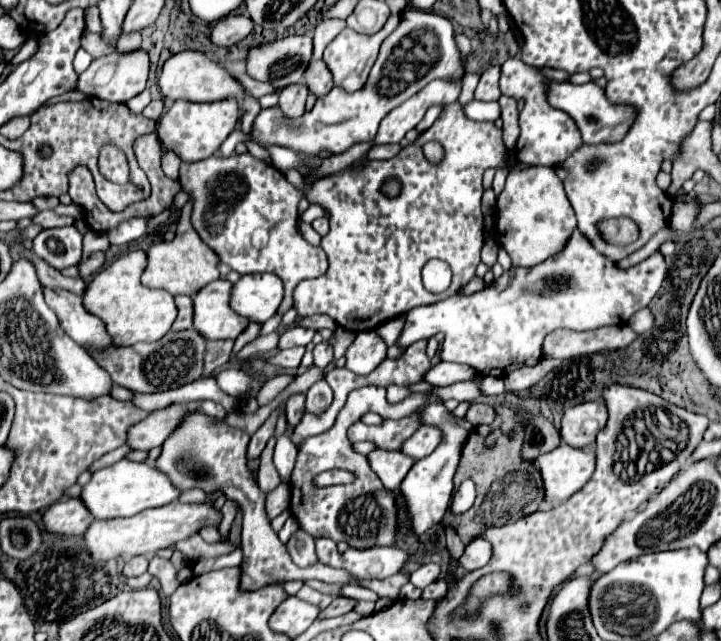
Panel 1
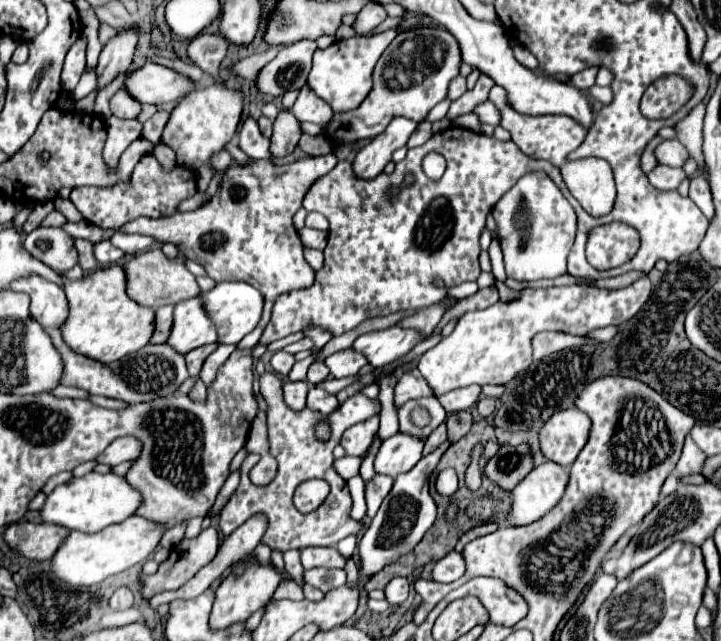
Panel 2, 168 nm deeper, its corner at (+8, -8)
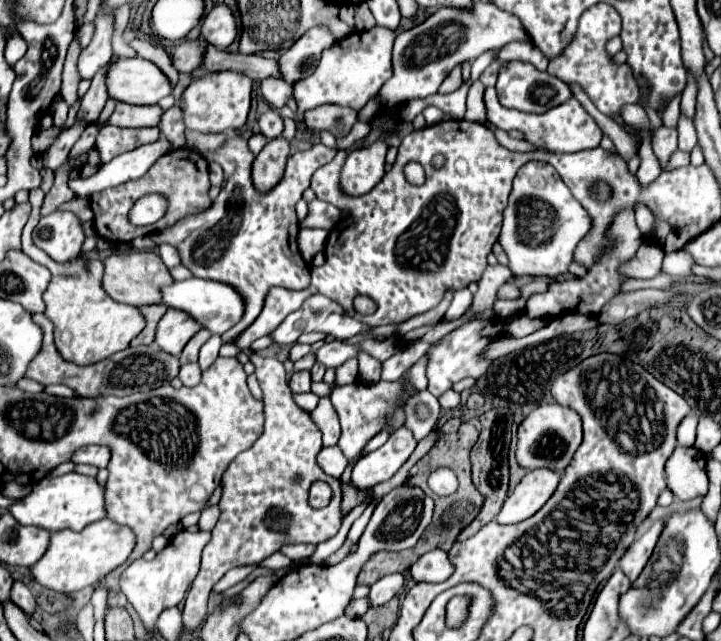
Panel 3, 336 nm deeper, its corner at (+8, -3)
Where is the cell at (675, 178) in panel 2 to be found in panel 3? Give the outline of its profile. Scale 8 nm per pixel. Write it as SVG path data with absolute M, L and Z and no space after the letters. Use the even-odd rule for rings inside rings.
M661 127L653 133L653 153L661 163L661 169L667 169L667 163L671 159L671 155L677 151L677 129L667 129Z

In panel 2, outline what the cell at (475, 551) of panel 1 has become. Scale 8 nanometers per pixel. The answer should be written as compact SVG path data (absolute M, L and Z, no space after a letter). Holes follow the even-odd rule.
M451 550L445 558L435 562L435 566L431 570L431 578L435 582L447 584L447 582L453 582L453 580L461 578L463 572L465 572L465 560L463 560L463 556L459 552Z

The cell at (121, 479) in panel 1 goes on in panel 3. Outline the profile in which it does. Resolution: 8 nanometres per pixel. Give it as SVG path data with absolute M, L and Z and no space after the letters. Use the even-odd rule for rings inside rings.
M81 473L45 477L33 487L33 491L27 497L9 507L9 511L21 525L37 525L47 531L61 531L61 529L81 531L87 525L107 517L105 487L95 477L87 477Z

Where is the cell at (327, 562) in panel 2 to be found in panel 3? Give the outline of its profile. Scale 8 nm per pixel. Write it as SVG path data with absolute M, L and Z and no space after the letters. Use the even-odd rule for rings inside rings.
M285 545L281 549L291 561L309 561L315 553L315 545Z

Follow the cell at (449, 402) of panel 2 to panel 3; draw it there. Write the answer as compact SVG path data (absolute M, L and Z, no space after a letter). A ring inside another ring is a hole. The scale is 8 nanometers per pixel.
M449 389L447 393L443 393L443 395L439 397L439 403L441 403L443 409L457 409L459 403L461 403L461 393Z

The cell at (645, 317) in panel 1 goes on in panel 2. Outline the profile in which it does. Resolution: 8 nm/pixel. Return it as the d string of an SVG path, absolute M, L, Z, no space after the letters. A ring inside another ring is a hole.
M607 326L607 328L597 328L597 330L591 330L585 338L593 340L593 342L609 342L609 338L613 338L617 334L617 328L615 326Z

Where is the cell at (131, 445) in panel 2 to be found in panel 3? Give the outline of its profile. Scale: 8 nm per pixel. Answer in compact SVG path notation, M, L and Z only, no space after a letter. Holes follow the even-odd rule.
M87 445L83 449L77 449L77 453L73 453L73 463L89 463L95 467L107 467L111 457L111 449L105 445Z

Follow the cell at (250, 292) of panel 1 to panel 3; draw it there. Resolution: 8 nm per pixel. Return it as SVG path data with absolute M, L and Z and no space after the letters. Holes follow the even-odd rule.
M193 277L187 281L175 281L173 285L165 287L163 303L167 307L187 311L191 317L195 317L203 327L207 327L215 335L223 335L225 331L229 331L237 321L241 321L241 317L245 313L245 299L241 297L241 293L235 287L221 283L221 281L199 279L199 277Z

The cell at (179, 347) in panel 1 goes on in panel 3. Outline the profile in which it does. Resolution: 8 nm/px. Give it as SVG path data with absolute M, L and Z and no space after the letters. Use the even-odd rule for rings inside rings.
M33 315L33 321L37 321L37 325L41 325L45 335L43 335L41 353L29 365L27 377L41 381L43 385L53 385L53 383L67 385L67 387L75 389L79 397L101 397L101 395L123 397L123 395L131 395L131 393L139 393L139 391L157 389L157 387L169 383L179 373L179 359L175 355L169 355L169 353L153 347L153 345L127 347L127 349L107 357L105 361L99 361L93 365L77 365L77 363L65 361L53 343L53 323L45 315Z

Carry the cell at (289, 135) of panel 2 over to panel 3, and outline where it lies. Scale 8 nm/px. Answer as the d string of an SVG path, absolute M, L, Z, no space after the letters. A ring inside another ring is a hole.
M283 135L275 137L261 149L253 163L253 183L259 191L269 191L271 185L281 179L289 153L291 143Z

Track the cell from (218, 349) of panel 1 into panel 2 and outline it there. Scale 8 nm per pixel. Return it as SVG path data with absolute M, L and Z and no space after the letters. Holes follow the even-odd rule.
M209 344L209 346L201 346L201 348L195 348L191 352L185 354L185 362L187 362L187 370L189 370L189 376L191 378L197 378L199 376L199 370L205 362L205 358L217 348L217 344Z

